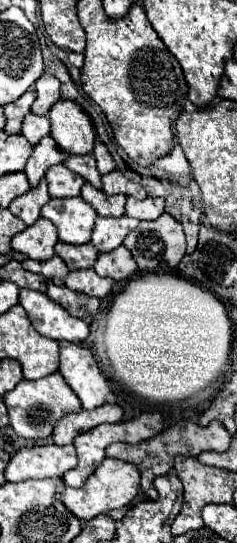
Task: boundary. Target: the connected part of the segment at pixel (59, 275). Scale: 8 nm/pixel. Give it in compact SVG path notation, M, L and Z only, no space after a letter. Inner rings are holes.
M53 256L51 260L45 260L45 262L37 262L37 260L25 260L23 262L23 268L29 270L29 272L35 272L35 274L41 274L45 276L47 280L51 280L53 284L61 286L69 268L65 266L65 262L59 258L59 256Z

